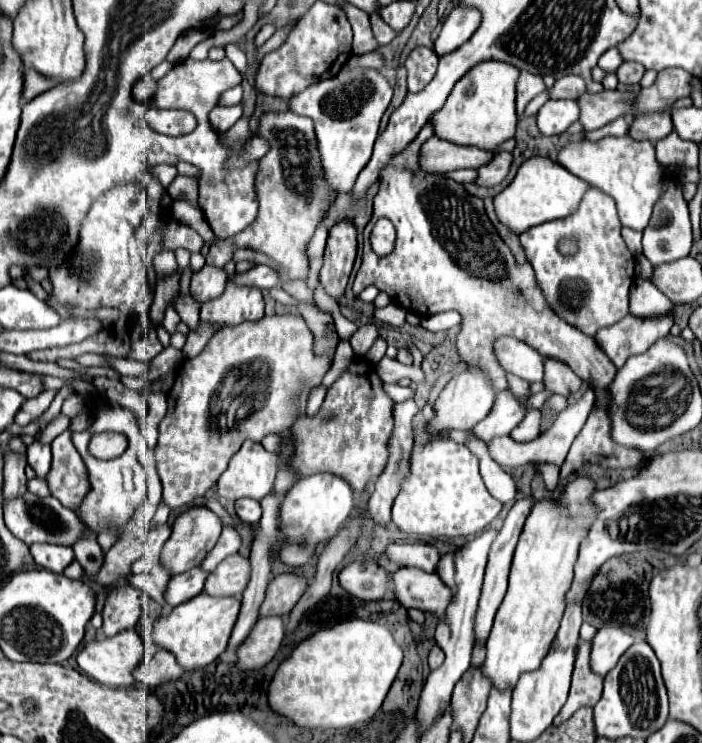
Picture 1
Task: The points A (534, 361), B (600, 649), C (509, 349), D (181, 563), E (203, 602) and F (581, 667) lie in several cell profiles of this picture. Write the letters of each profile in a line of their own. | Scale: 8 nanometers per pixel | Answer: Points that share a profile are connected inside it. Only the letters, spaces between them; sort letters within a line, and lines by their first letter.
A C
B
D
E
F

